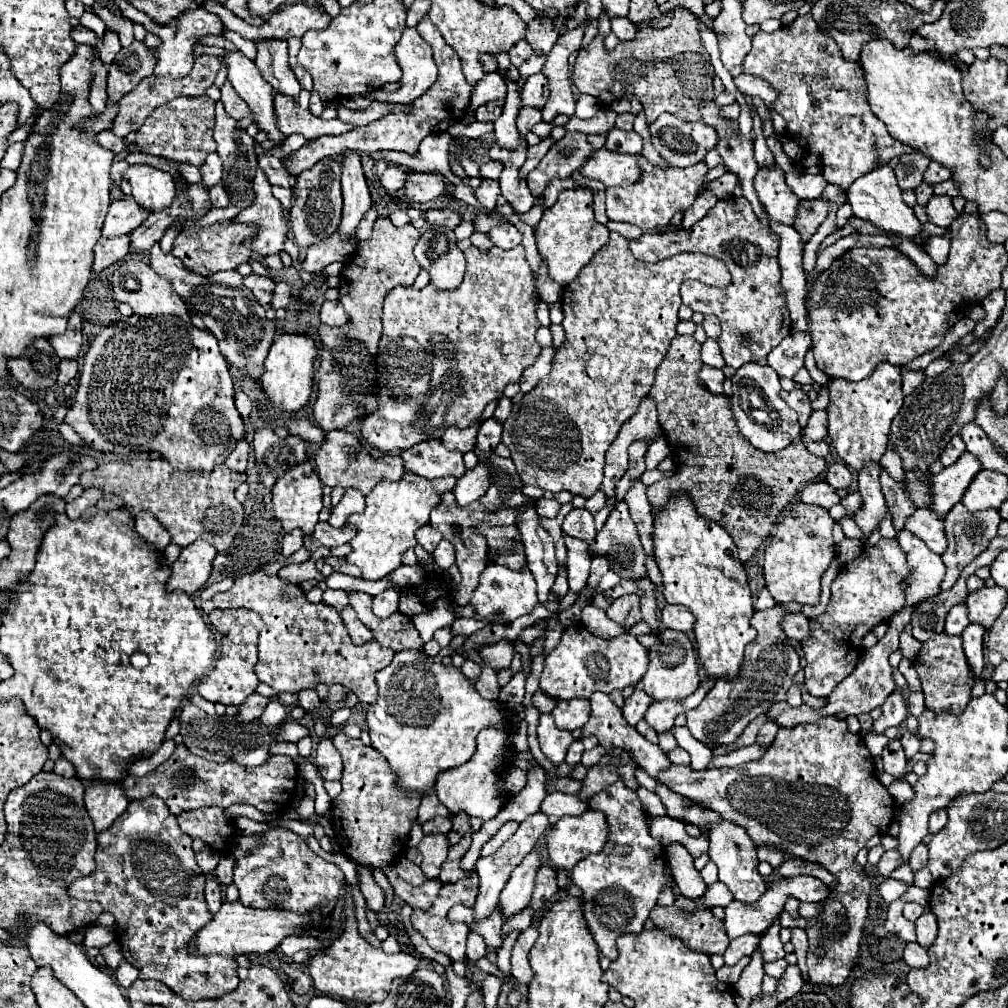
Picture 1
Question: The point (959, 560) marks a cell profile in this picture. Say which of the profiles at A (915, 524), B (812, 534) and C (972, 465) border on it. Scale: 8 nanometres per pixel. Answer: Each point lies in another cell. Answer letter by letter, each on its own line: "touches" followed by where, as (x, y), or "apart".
A: touches (944, 536)
B: apart
C: touches (951, 509)

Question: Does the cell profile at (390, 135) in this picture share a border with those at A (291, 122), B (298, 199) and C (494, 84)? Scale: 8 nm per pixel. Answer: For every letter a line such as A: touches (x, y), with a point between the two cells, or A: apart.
A: touches (330, 134)
B: touches (315, 163)
C: touches (470, 98)

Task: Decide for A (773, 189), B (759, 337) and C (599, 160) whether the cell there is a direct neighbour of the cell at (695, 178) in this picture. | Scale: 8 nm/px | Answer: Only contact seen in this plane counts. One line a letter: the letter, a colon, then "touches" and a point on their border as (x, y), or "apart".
A: apart
B: touches (654, 232)
C: touches (634, 181)

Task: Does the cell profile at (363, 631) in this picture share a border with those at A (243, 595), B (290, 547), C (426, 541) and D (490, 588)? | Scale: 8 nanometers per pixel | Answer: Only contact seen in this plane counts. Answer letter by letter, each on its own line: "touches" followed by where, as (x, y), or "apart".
A: touches (349, 634)
B: apart
C: apart
D: apart

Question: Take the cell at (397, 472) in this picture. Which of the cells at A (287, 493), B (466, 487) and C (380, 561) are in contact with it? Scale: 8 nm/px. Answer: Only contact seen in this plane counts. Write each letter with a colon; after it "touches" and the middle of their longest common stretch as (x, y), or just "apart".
A: touches (316, 472)
B: apart
C: touches (385, 480)

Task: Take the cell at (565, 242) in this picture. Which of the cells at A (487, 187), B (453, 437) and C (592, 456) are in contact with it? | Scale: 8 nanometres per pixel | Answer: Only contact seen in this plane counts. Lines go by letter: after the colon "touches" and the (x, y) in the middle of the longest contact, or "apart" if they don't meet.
A: apart
B: apart
C: touches (588, 261)

